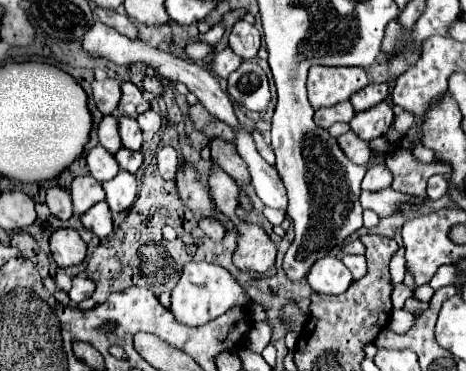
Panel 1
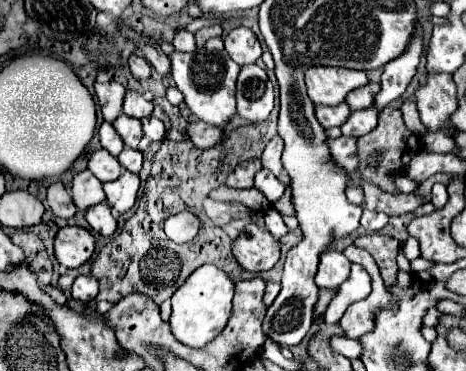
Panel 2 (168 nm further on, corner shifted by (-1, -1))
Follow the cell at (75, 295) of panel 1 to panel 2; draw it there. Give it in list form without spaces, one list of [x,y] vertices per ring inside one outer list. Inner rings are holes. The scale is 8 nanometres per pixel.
[[[77,276],[71,296],[73,296],[73,300],[79,300],[83,304],[93,302],[95,296],[97,296],[97,282],[95,282],[95,278],[93,276]]]

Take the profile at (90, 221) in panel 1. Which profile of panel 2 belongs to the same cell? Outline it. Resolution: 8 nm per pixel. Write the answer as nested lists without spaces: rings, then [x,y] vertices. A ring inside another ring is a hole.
[[[105,202],[91,206],[85,212],[85,220],[101,236],[111,236],[115,232],[115,228],[117,228],[117,222],[115,222],[115,218],[111,214],[111,208]]]

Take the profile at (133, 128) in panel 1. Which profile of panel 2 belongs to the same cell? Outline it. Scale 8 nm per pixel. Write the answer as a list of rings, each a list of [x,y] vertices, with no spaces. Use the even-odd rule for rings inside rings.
[[[121,114],[121,116],[113,122],[113,126],[115,126],[115,130],[119,132],[119,136],[123,138],[125,146],[129,146],[129,148],[137,148],[137,146],[139,146],[139,140],[141,140],[141,136],[143,136],[143,130],[141,130],[141,122],[139,122],[139,120]]]

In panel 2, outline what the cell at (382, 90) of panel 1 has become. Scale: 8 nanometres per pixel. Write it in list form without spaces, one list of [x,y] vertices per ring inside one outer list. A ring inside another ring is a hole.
[[[369,82],[367,86],[357,88],[357,90],[353,90],[353,92],[349,92],[349,94],[347,94],[347,98],[345,98],[345,102],[349,104],[349,108],[351,108],[351,110],[363,110],[363,108],[371,108],[377,92],[379,92],[379,84]]]

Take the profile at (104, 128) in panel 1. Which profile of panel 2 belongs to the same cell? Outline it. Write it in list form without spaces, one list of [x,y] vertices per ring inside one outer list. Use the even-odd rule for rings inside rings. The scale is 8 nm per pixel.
[[[103,122],[99,126],[99,140],[101,140],[101,146],[109,150],[113,156],[117,156],[123,150],[123,140],[109,122]]]

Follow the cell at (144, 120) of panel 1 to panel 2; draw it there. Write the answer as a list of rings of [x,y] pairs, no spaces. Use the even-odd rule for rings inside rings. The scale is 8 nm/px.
[[[155,116],[141,118],[141,124],[143,124],[143,132],[145,132],[145,136],[147,136],[149,140],[153,140],[153,142],[163,140],[163,136],[165,136],[165,126],[163,126],[163,122],[161,122],[159,118],[155,118]]]

